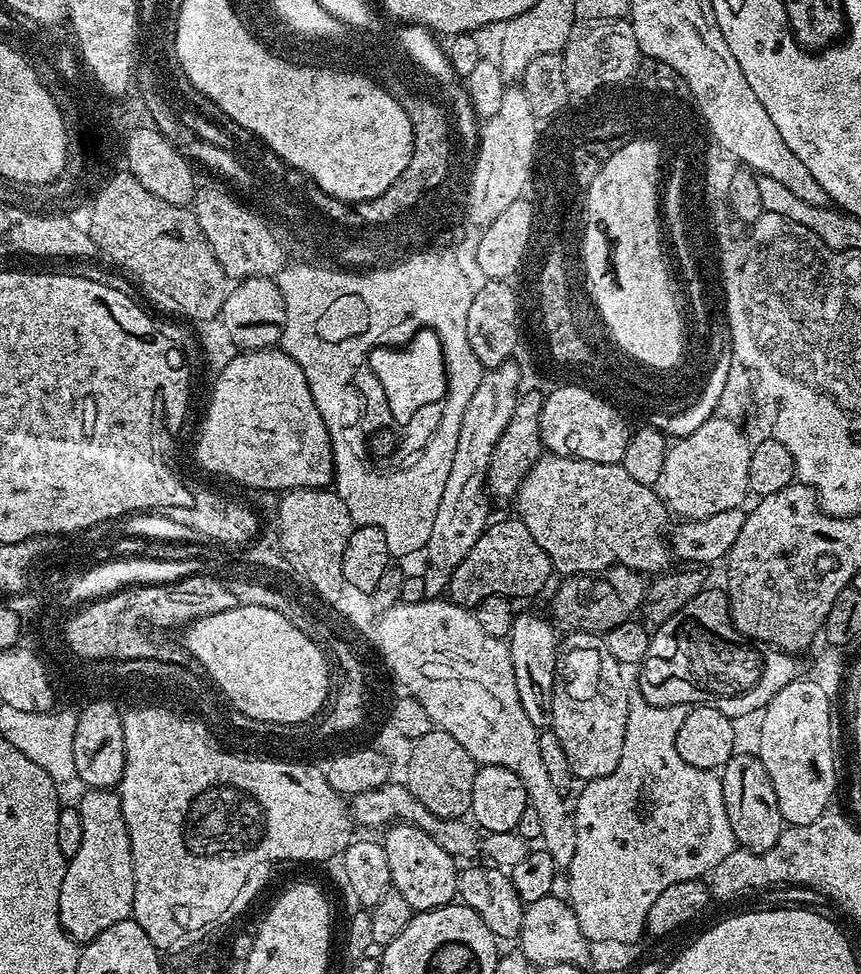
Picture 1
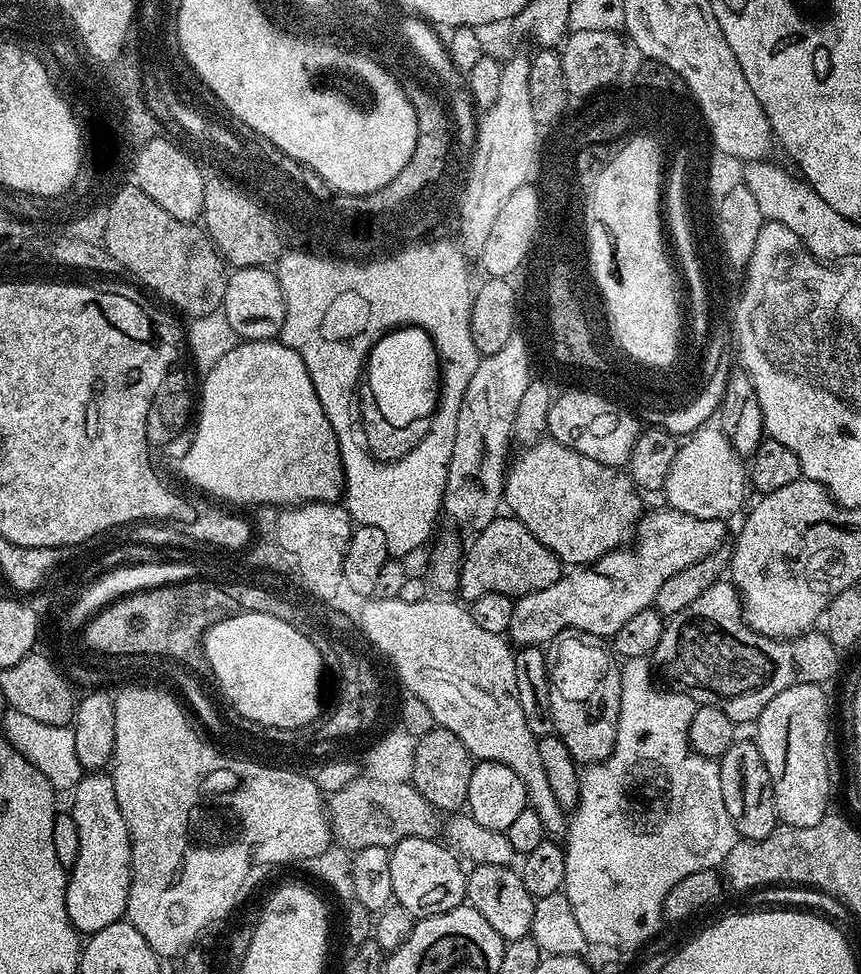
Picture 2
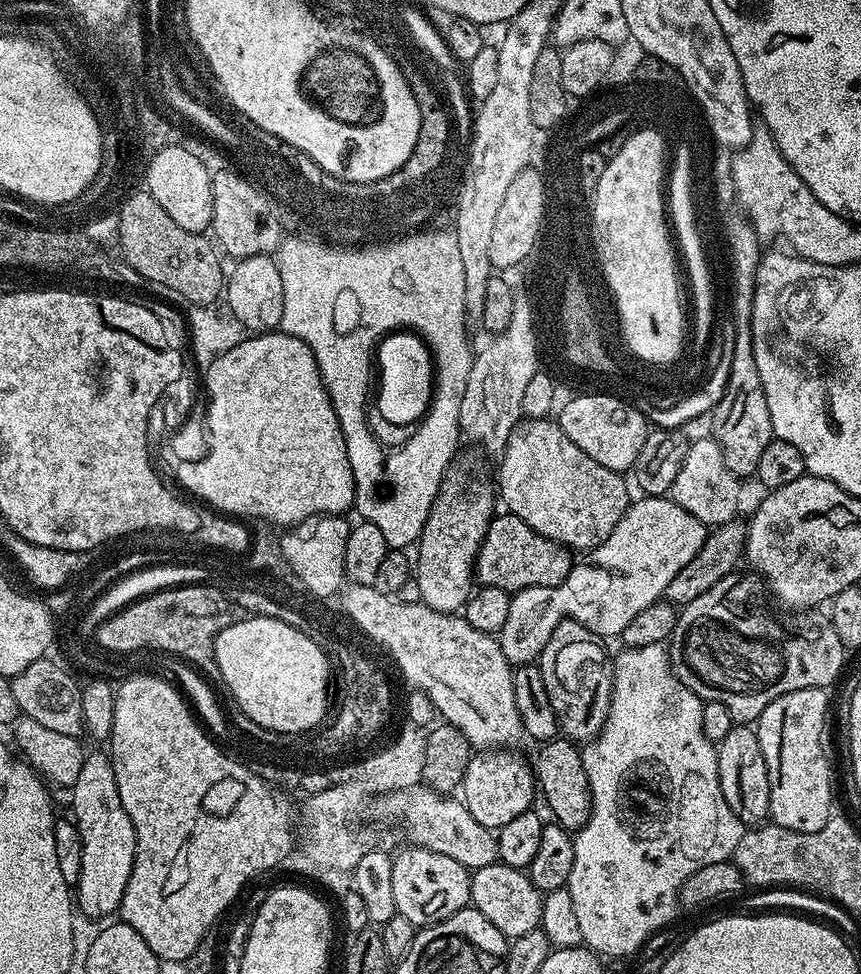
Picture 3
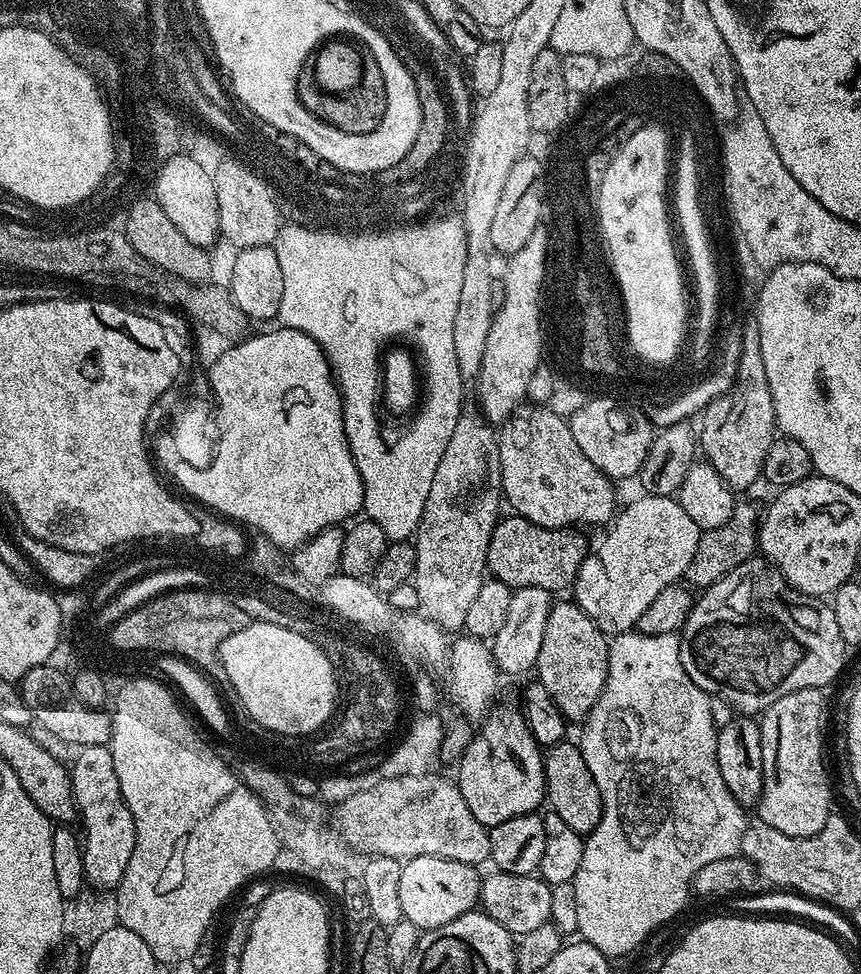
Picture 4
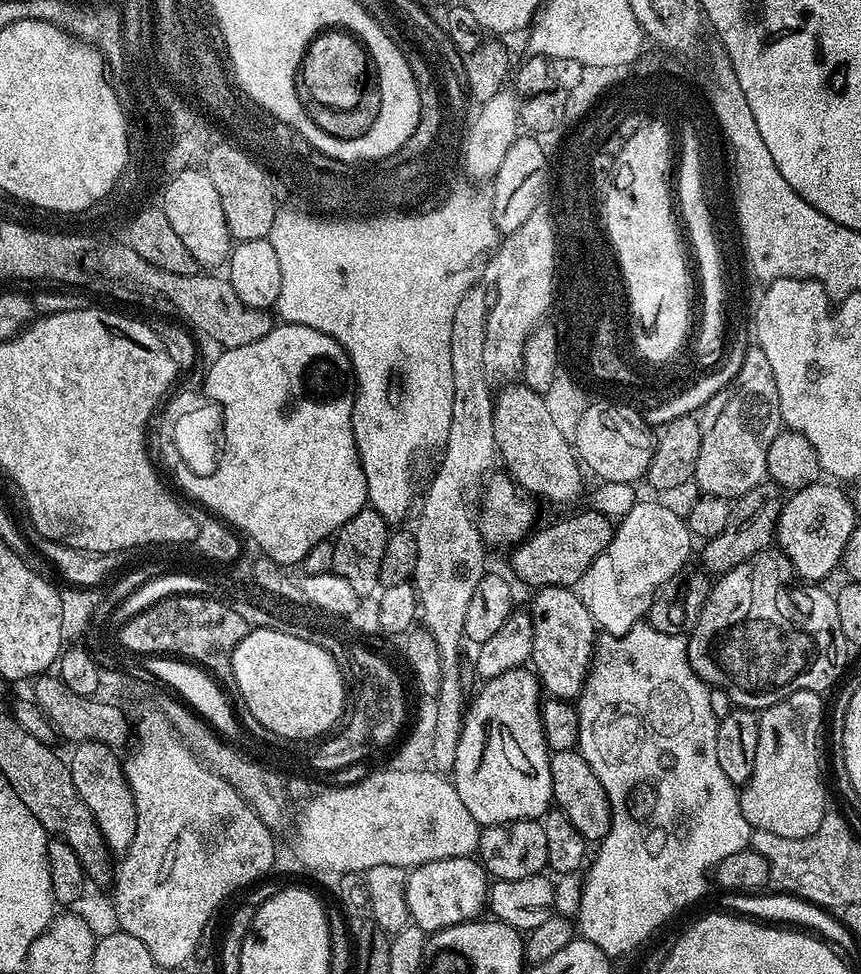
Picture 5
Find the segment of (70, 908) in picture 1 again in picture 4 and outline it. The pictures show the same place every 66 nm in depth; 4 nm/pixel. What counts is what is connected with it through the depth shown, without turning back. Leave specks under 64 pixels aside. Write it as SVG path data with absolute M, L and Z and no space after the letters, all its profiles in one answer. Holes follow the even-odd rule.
M108 745L86 746L75 755L76 761L70 764L70 771L78 820L84 823L84 879L93 889L115 890L122 874L126 874L130 854L134 854L134 818L130 814L130 806L126 806L126 798L122 798L118 774L114 771L114 758Z

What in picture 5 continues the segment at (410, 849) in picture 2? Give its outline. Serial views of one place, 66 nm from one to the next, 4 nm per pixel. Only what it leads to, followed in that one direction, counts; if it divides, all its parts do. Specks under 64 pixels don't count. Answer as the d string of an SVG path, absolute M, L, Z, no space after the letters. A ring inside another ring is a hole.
M472 856L442 858L438 862L418 864L408 872L404 887L406 906L411 923L425 934L441 932L443 928L475 920L488 903L490 877L479 859Z

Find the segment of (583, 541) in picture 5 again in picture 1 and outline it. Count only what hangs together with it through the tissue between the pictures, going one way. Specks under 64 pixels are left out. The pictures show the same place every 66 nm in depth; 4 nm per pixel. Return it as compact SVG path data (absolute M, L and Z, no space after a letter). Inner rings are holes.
M510 516L506 520L489 523L488 528L480 535L478 542L470 546L470 554L458 562L456 569L452 571L452 577L448 583L447 599L459 607L476 609L478 602L487 596L536 596L548 584L548 579L554 576L554 569L546 550L534 542L534 534L530 534L526 524L519 520L519 517Z

